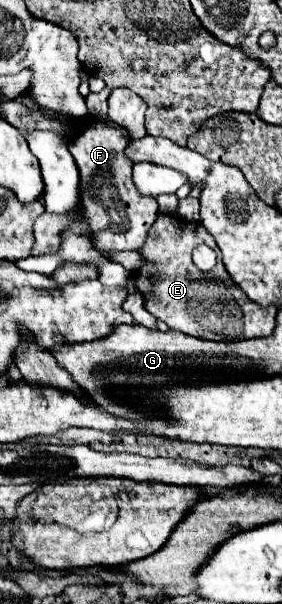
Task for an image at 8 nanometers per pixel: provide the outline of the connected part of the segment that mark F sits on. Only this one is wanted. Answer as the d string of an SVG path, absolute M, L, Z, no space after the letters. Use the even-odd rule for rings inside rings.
M97 120L75 142L69 144L69 152L79 166L79 194L83 198L83 216L91 222L91 238L95 238L95 250L101 254L113 254L119 250L139 250L147 238L149 228L157 218L157 200L147 198L135 190L131 170L133 162L125 156L129 144L127 130L111 120Z

